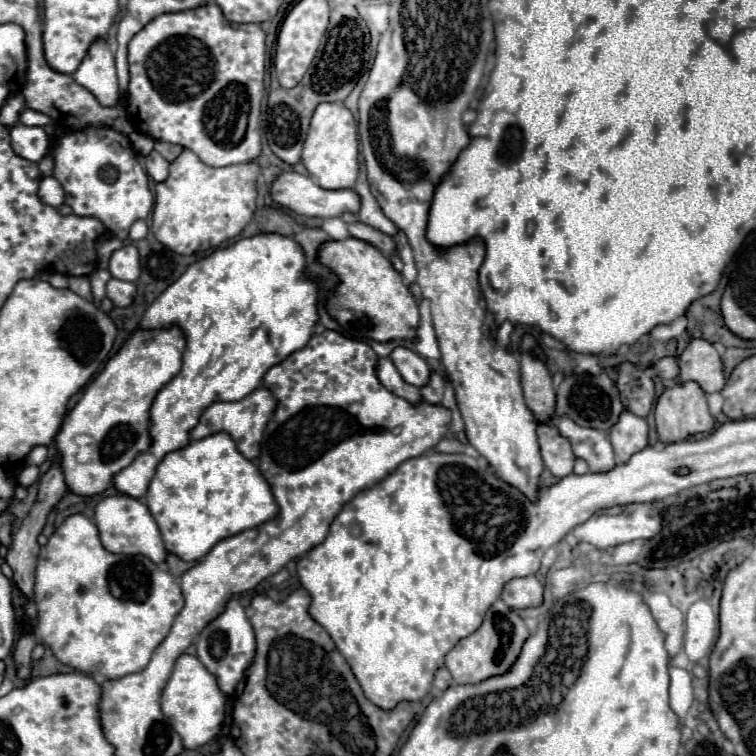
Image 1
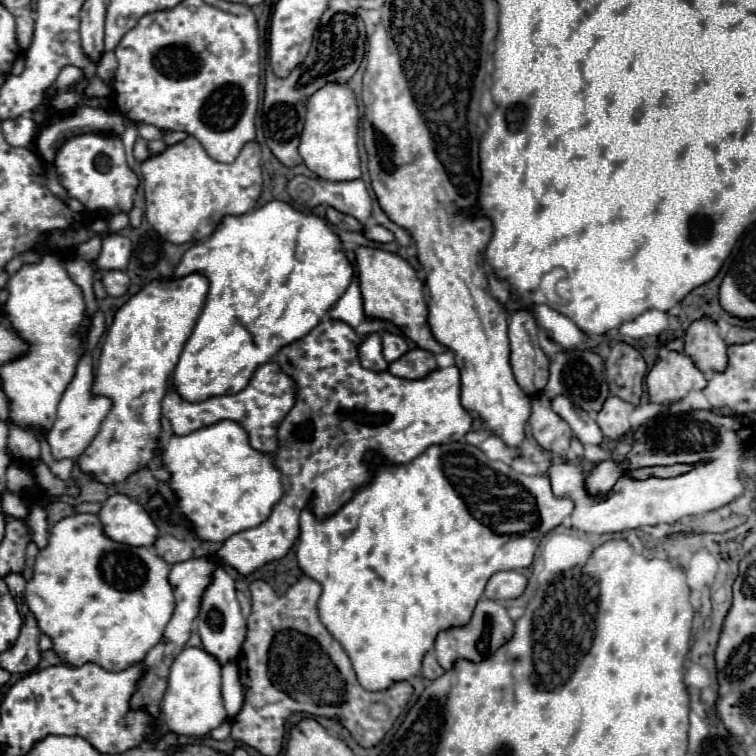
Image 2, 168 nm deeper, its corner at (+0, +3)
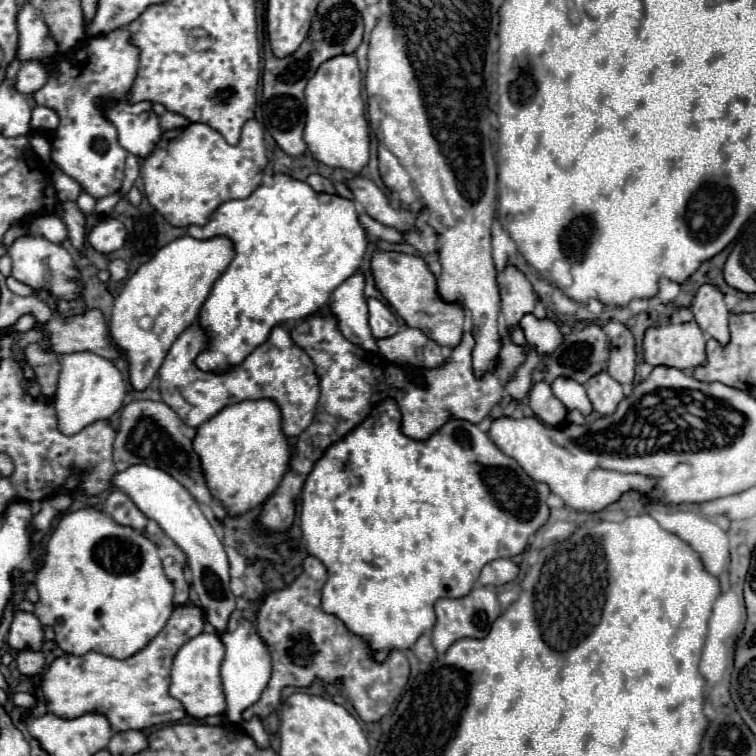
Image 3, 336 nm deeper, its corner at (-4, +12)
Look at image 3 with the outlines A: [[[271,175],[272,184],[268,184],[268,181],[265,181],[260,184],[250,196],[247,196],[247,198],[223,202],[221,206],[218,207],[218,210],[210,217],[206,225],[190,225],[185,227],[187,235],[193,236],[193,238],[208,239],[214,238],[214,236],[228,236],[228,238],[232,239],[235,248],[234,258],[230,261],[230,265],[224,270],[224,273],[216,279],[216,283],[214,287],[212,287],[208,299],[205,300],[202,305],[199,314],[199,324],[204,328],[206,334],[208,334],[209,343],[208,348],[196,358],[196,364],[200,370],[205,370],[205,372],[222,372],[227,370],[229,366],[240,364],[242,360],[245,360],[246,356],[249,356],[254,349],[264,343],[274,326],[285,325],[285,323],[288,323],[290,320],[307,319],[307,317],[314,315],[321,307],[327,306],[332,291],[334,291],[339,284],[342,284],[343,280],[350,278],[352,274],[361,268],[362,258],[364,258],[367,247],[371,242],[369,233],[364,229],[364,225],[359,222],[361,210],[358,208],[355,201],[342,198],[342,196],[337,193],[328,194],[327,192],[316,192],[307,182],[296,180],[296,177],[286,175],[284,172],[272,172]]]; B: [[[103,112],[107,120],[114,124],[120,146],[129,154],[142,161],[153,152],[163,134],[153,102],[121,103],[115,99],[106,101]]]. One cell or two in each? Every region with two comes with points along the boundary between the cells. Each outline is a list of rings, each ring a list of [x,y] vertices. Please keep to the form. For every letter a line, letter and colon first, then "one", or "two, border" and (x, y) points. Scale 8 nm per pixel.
A: one
B: one

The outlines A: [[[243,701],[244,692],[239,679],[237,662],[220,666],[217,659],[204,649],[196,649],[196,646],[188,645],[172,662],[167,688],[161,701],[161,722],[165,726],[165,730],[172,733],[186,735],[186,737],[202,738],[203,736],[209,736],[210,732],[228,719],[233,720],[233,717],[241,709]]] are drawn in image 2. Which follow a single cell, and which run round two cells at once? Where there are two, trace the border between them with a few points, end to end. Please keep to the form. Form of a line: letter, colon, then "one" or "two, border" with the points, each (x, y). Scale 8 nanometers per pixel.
A: two, border (221, 666), (220, 692), (223, 707), (228, 718)

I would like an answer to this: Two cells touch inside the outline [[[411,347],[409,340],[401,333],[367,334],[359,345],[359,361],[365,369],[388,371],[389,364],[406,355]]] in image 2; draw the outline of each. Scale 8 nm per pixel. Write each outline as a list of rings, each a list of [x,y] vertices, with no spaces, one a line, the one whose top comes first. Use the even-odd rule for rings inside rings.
[[[389,332],[381,334],[382,337],[382,348],[383,357],[388,361],[388,363],[393,363],[393,361],[398,361],[400,357],[406,355],[410,351],[412,345],[403,336],[403,334],[392,334]]]
[[[367,334],[367,337],[363,337],[358,354],[365,369],[374,372],[388,371],[389,363],[383,357],[381,334]]]

